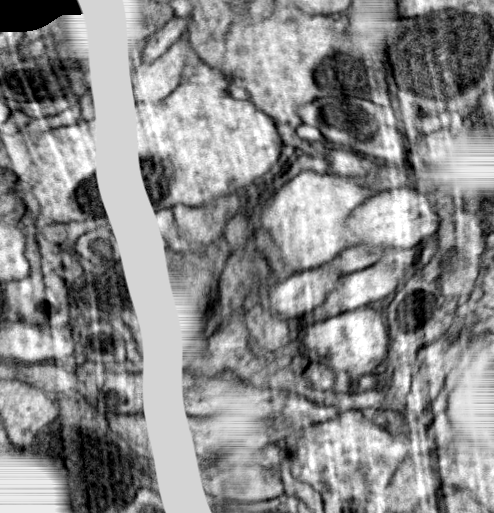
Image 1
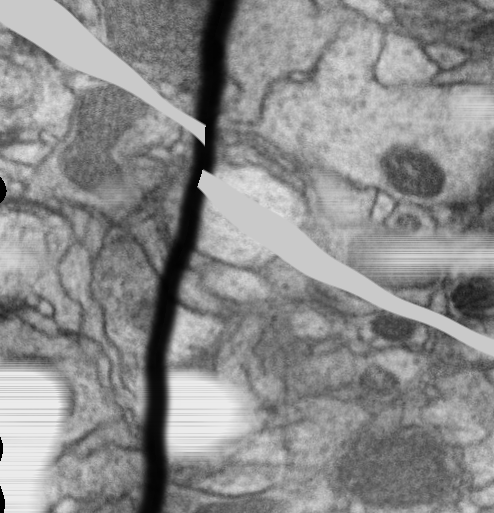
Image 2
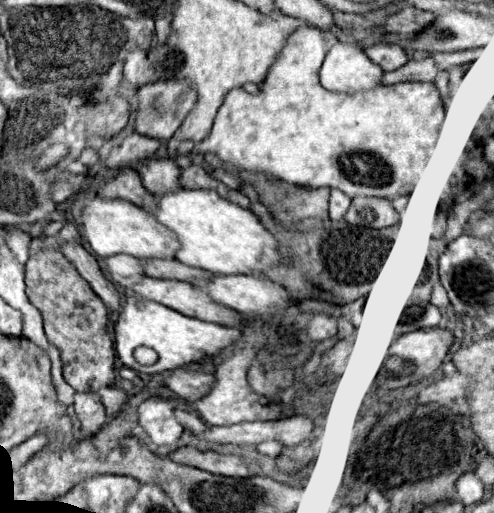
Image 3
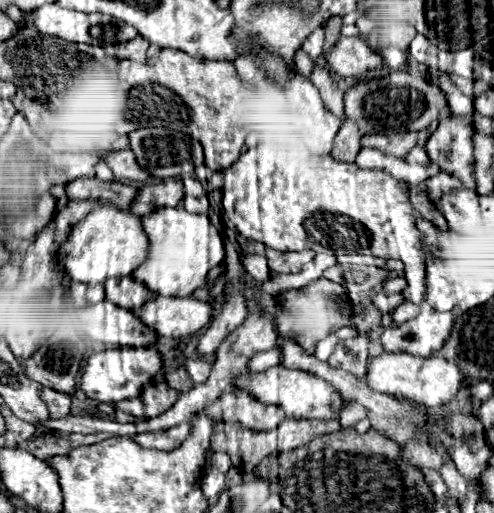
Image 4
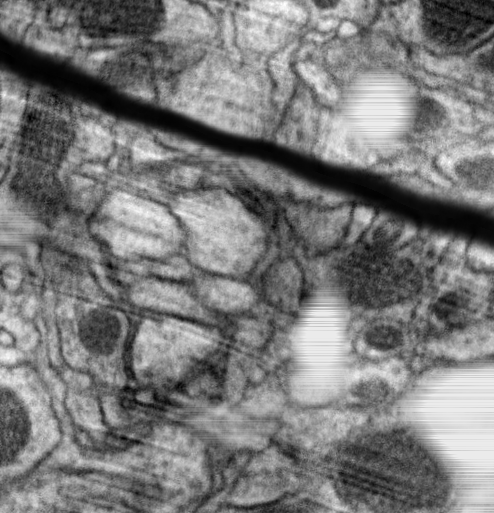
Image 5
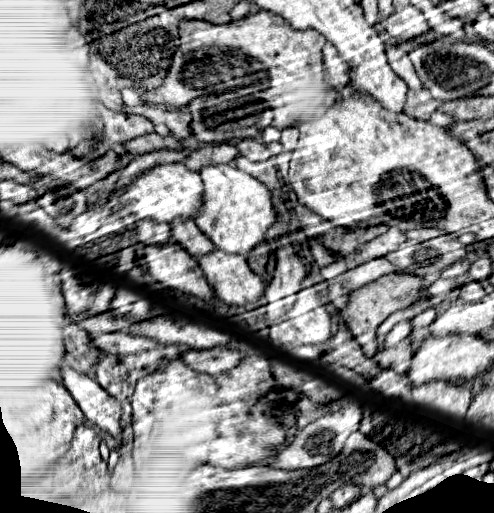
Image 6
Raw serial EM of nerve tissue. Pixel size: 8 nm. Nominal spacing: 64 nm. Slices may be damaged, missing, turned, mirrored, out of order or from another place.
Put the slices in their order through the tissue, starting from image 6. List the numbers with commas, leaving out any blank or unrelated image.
6, 4, 1, 5, 2, 3

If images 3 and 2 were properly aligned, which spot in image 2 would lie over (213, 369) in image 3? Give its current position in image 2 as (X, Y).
(214, 371)

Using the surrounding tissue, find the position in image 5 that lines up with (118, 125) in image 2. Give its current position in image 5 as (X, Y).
(63, 141)

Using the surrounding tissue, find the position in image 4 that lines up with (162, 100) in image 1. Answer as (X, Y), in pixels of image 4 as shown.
(313, 156)

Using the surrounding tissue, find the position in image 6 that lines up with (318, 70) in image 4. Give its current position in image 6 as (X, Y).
(387, 40)

